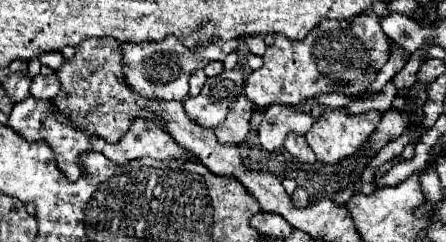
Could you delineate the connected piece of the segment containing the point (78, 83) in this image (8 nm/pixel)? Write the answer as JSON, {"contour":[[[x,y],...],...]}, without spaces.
{"contour":[[[94,38],[76,46],[74,58],[66,60],[66,64],[56,72],[62,82],[62,90],[56,96],[56,116],[60,116],[62,122],[64,118],[70,118],[72,124],[78,124],[78,128],[84,128],[92,136],[100,136],[106,142],[118,142],[138,118],[150,120],[160,130],[168,132],[166,122],[148,110],[148,106],[160,104],[162,100],[136,94],[134,88],[122,78],[122,46],[124,42],[116,42],[116,38]]]}

